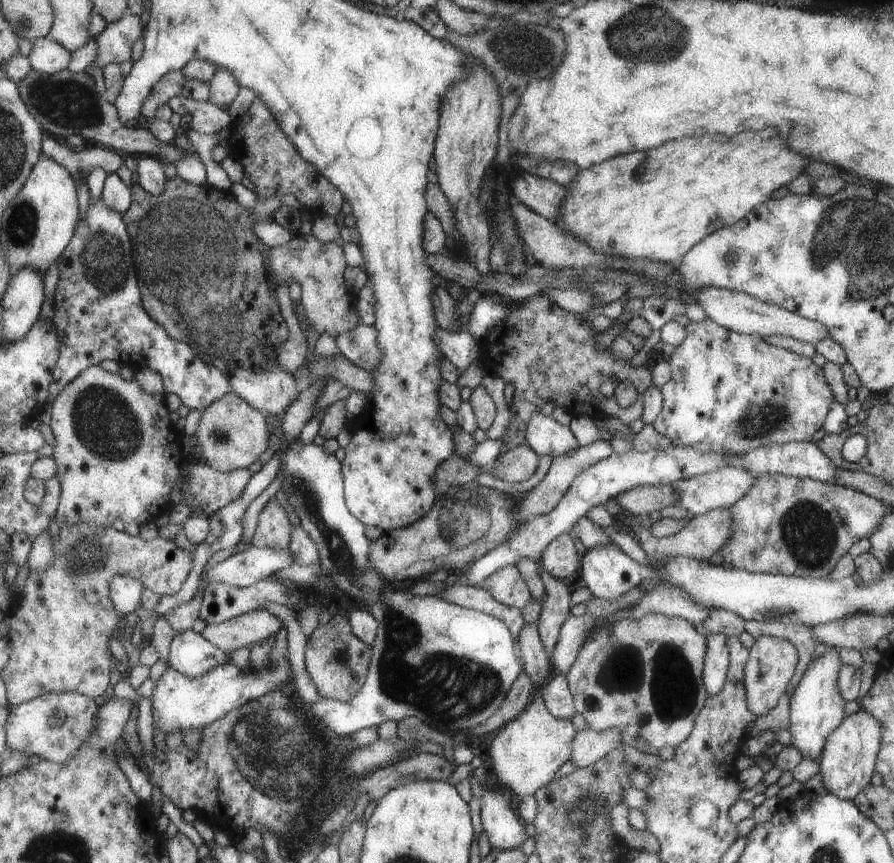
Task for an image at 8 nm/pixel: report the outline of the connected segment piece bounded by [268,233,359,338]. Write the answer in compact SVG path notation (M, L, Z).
M312 233L293 234L286 244L271 247L268 264L270 265L270 272L272 272L272 282L276 286L286 285L288 287L291 281L296 281L301 285L301 299L306 316L318 334L328 333L332 338L336 338L345 333L346 330L354 329L354 326L358 324L359 312L356 312L356 308L354 308L354 294L350 294L344 286L344 270L346 270L344 252L335 241L324 243Z

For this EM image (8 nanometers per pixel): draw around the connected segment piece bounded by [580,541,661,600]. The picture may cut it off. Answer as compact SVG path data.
M612 541L589 548L581 560L580 573L582 574L582 580L586 582L586 586L591 590L592 594L606 600L614 600L622 596L625 592L628 592L628 590L638 585L640 580L646 581L646 578L649 579L649 582L655 581L661 583L660 579L655 576L656 569L653 563L648 566L638 563L638 561L626 555L626 553Z

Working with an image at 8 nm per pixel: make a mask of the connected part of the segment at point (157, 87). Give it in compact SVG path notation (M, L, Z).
M183 69L164 74L149 91L148 98L142 105L141 114L148 120L154 119L159 106L167 104L172 97L182 94L186 79Z

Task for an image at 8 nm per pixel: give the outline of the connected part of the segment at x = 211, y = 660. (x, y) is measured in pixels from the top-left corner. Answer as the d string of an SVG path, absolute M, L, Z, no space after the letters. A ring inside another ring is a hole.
M193 629L175 633L167 662L187 677L197 677L215 666L230 663L223 649Z

